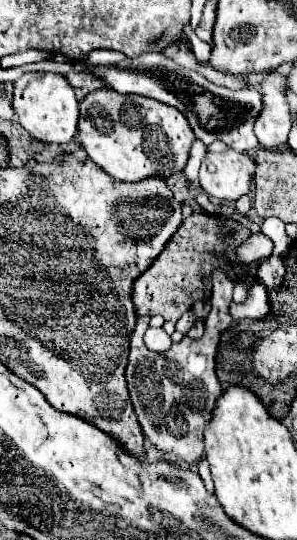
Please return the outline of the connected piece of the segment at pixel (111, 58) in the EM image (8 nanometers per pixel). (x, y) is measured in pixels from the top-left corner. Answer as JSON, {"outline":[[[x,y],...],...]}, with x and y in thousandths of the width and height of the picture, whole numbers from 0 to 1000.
{"outline":[[[316,91],[290,106],[290,113],[337,113],[350,120],[384,120],[404,109],[418,109],[418,98],[397,98],[397,94],[377,94],[377,91]]]}

